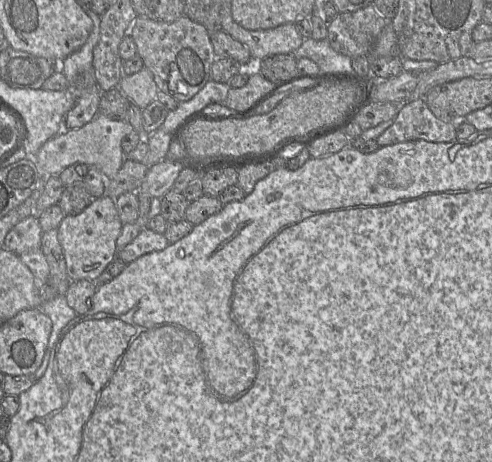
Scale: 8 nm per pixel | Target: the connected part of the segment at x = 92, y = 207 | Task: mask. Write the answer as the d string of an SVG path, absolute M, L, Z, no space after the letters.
M104 195L93 199L79 214L67 215L58 227L67 274L71 281L87 279L95 281L106 266L117 257L117 238L123 224L120 221L114 197Z

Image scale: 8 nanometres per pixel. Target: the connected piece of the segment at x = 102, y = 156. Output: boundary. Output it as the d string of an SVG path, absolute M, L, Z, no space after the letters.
M98 115L85 126L74 130L62 130L47 141L34 158L34 165L41 176L59 176L63 170L74 164L86 164L96 167L106 178L115 178L126 155L122 149L122 139L134 129L127 121L111 120L104 115Z

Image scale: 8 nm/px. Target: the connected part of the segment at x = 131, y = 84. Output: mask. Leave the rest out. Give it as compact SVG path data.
M143 67L137 73L123 76L119 83L119 90L143 110L156 99L158 87L149 69Z

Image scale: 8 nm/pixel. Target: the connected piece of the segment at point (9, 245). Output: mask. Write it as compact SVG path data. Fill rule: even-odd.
M30 215L7 233L4 248L17 255L41 249L43 232L37 216Z

